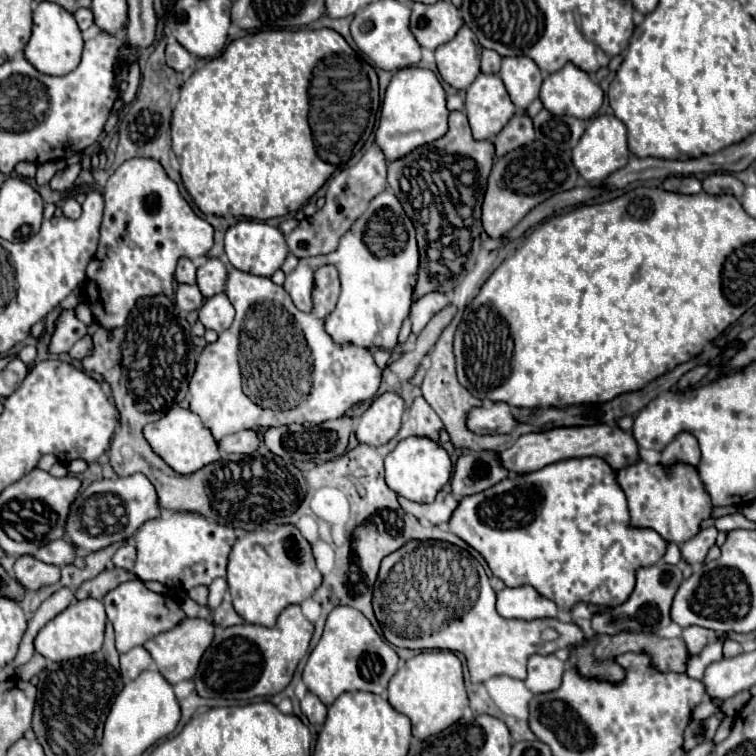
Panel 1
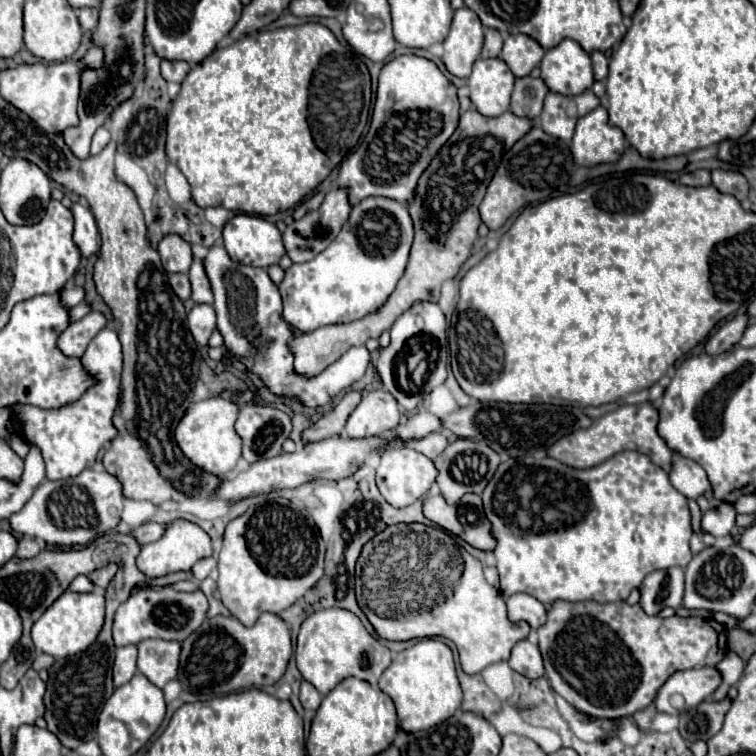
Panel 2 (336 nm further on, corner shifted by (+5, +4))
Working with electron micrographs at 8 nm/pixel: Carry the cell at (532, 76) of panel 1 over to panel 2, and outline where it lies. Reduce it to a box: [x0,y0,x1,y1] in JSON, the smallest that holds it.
[502,33,544,77]

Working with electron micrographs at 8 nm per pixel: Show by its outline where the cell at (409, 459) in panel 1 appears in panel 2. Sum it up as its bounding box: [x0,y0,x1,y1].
[376,447,438,507]

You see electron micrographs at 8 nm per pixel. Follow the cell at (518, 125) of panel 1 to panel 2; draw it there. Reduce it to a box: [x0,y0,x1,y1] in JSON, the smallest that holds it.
[512,77,548,119]

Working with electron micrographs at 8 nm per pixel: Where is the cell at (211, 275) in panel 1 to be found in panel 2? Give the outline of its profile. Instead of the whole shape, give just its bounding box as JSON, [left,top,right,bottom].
[188,259,214,305]

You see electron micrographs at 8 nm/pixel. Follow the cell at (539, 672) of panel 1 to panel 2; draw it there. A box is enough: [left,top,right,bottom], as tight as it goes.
[508,639,544,679]

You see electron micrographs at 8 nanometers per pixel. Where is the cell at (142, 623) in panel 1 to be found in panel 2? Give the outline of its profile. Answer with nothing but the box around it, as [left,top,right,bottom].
[112,587,208,647]

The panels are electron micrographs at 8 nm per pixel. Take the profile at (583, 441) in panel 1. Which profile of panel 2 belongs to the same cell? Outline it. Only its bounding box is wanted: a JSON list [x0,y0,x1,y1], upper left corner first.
[548,401,672,471]

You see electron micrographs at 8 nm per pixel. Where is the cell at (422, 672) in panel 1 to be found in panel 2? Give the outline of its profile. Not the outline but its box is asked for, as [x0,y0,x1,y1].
[378,638,462,733]

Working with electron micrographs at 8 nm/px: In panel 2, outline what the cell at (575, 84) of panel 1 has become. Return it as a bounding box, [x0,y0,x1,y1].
[540,39,594,95]

